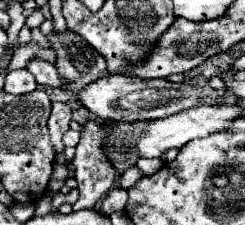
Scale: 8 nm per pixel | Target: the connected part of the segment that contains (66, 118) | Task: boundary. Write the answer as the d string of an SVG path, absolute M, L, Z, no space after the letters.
M55 102L51 116L49 116L49 134L51 134L51 144L55 146L57 152L63 150L63 134L69 130L69 122L71 122L71 108L67 104Z

